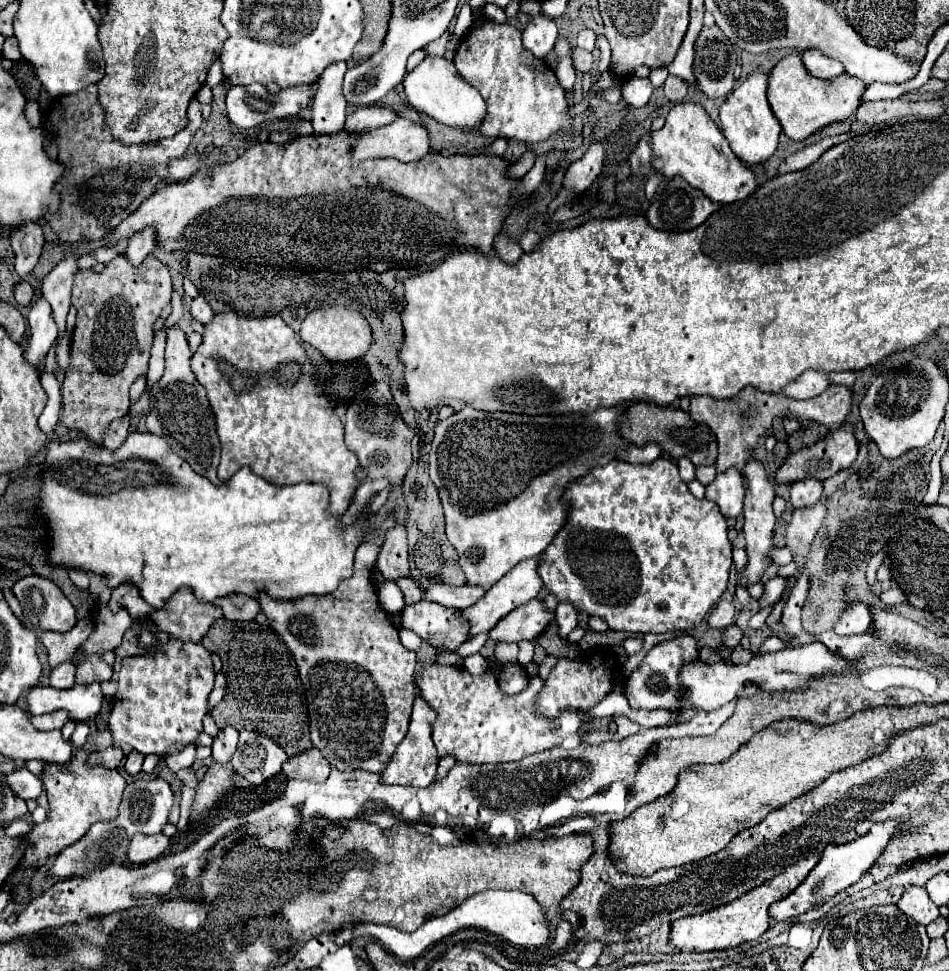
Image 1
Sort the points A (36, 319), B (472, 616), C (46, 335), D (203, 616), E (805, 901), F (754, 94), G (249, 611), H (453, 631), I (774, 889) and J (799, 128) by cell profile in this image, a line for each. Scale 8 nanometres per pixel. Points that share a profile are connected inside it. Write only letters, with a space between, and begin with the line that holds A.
A C
B
D
E
F
G
H
I
J

